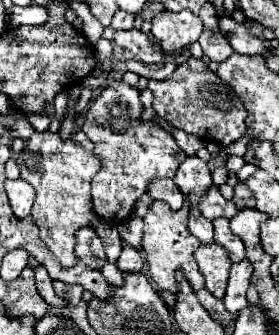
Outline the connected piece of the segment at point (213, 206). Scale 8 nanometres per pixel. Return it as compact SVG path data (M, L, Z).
M211 185L211 191L207 191L207 195L203 197L203 203L201 203L201 211L207 219L217 219L217 217L227 217L231 219L235 213L239 211L237 205L233 201L227 201L217 185Z

